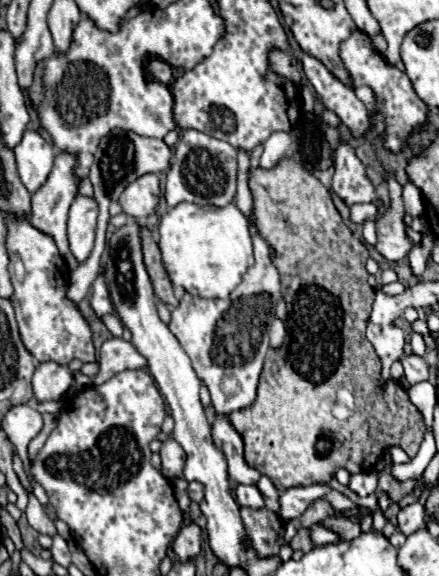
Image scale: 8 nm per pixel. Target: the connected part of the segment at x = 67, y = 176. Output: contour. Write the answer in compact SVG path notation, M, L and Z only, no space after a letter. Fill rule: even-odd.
M60 152L54 160L54 168L48 176L48 180L32 194L32 214L30 214L30 224L52 236L62 258L68 262L70 270L74 270L78 266L76 258L72 256L70 248L68 248L68 238L66 238L66 218L68 218L68 208L76 196L76 178L74 178L74 170L76 170L76 156L72 156L70 152Z

